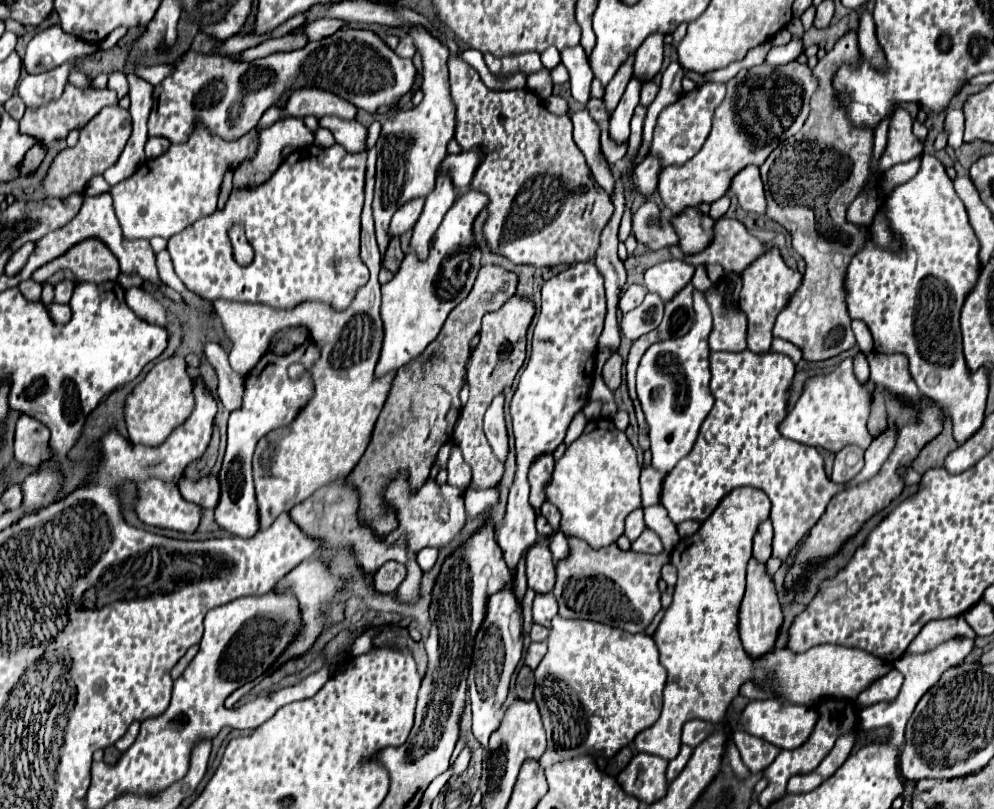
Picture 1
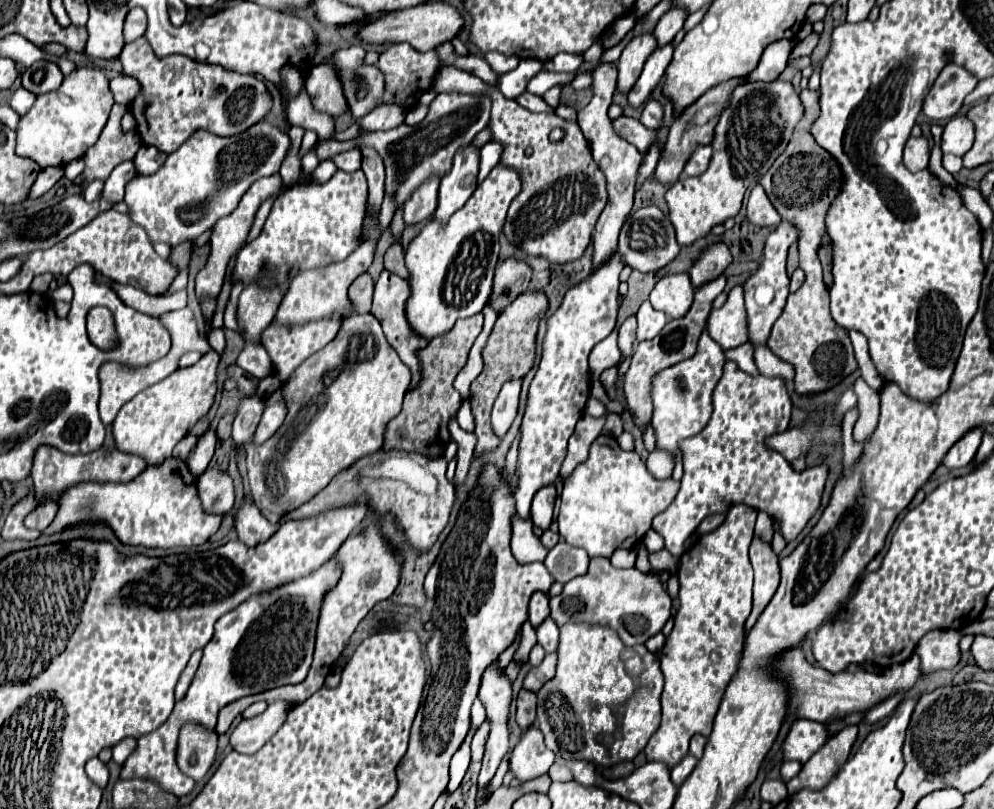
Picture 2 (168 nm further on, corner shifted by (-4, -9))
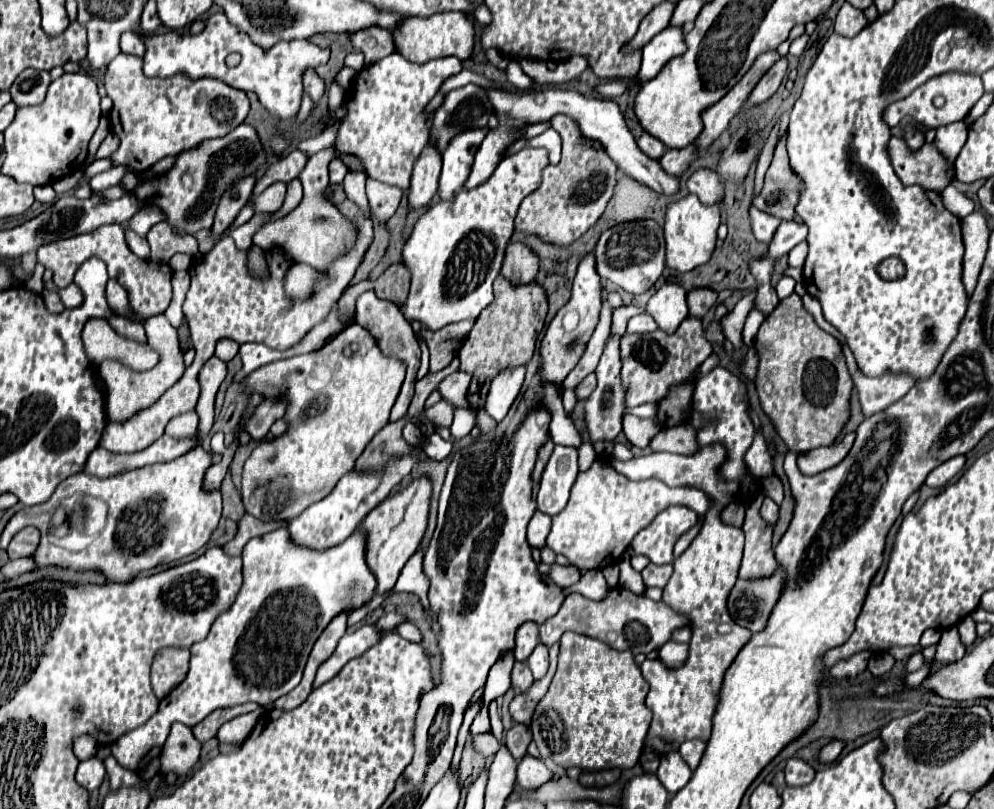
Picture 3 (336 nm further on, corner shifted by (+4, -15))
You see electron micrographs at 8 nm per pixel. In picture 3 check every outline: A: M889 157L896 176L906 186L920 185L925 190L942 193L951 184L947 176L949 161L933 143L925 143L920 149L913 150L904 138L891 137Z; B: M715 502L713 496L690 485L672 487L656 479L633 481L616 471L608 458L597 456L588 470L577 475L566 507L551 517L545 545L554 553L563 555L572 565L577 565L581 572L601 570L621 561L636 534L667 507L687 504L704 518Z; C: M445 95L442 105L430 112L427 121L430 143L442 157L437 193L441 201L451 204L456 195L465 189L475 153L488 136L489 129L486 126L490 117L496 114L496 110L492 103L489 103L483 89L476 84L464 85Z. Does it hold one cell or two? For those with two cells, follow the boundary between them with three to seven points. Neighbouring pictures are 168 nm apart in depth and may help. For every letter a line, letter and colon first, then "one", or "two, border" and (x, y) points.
A: one
B: one
C: two, border (485, 127), (477, 126), (458, 134), (447, 145), (442, 154)

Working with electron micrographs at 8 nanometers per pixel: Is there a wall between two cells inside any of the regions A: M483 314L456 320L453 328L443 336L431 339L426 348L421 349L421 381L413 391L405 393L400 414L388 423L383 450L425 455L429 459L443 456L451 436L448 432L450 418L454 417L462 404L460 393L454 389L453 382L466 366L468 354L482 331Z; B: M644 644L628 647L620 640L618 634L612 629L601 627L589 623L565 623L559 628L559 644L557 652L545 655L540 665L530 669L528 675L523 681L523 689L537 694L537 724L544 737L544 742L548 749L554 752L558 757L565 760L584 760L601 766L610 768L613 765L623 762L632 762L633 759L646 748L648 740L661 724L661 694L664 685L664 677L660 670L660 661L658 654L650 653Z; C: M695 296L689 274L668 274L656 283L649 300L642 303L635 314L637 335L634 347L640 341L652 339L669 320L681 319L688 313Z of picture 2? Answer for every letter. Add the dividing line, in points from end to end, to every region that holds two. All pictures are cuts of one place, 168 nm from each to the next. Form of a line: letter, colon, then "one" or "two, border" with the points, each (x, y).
A: one
B: two, border (557, 652), (554, 675), (537, 691), (537, 694)
C: two, border (649, 300), (655, 308), (669, 319)

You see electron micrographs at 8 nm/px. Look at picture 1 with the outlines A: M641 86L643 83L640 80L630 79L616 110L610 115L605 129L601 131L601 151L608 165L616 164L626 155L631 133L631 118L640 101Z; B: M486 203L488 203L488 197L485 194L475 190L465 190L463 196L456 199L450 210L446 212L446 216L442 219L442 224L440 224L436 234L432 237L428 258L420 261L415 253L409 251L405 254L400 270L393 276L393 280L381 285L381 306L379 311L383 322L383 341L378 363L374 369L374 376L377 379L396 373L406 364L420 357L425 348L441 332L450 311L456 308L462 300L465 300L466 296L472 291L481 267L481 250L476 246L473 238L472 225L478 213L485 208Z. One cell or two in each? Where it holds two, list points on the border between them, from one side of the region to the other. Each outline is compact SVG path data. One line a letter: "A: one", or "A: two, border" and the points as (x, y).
A: two, border (606, 129), (608, 136), (616, 144), (626, 143)
B: one

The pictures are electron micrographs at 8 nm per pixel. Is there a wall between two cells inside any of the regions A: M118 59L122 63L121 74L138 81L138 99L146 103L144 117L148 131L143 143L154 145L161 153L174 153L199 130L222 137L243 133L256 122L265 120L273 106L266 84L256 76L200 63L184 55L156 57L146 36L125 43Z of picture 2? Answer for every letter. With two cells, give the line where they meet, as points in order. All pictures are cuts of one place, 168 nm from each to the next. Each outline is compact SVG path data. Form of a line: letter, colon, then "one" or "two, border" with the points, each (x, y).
A: one

